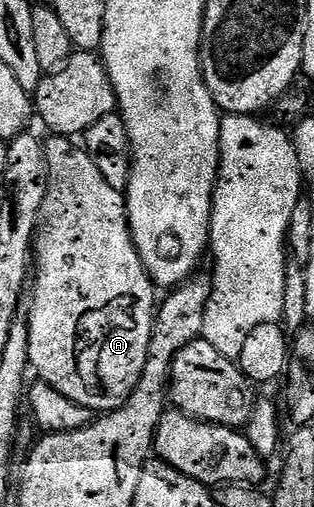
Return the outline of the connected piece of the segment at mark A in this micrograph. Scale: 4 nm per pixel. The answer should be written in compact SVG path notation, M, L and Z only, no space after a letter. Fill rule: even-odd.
M51 136L47 138L45 145L49 166L48 196L45 207L45 221L37 234L37 262L39 258L39 271L33 274L33 286L35 282L35 303L29 309L28 319L28 360L30 369L39 373L38 377L47 382L61 396L73 400L79 406L92 412L110 412L126 406L132 392L139 386L143 375L143 369L147 363L147 353L151 343L151 331L155 329L155 316L157 313L157 287L147 275L147 269L143 267L141 256L135 247L135 240L131 235L131 220L127 212L127 200L124 191L113 188L105 176L101 176L101 168L93 164L93 160L87 155L82 145L74 146L72 139L67 136Z

